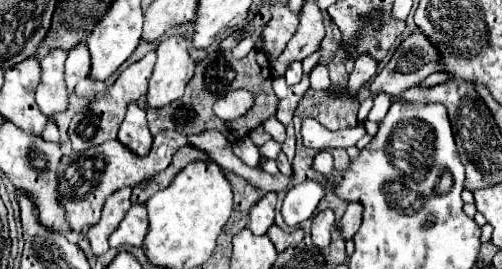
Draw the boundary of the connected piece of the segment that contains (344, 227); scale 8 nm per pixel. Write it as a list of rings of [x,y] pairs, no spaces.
[[[349,204],[343,218],[337,222],[335,228],[341,232],[341,238],[351,240],[353,234],[357,232],[359,224],[361,224],[361,204]]]

